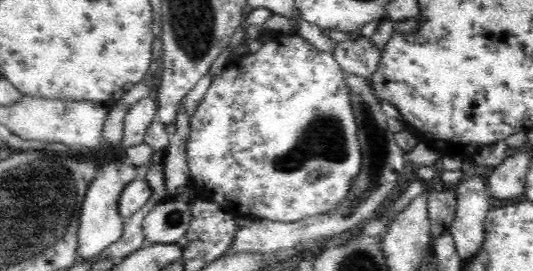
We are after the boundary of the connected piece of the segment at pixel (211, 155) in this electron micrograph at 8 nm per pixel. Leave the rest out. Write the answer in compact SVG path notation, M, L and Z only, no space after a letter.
M281 31L269 35L255 53L243 54L237 69L228 69L212 83L190 117L190 134L186 143L187 163L192 175L191 183L199 196L221 204L235 219L252 217L270 221L292 223L307 217L327 213L349 195L351 183L361 171L361 146L358 138L356 117L352 101L345 86L345 74L331 52L317 50L298 33L285 34Z

